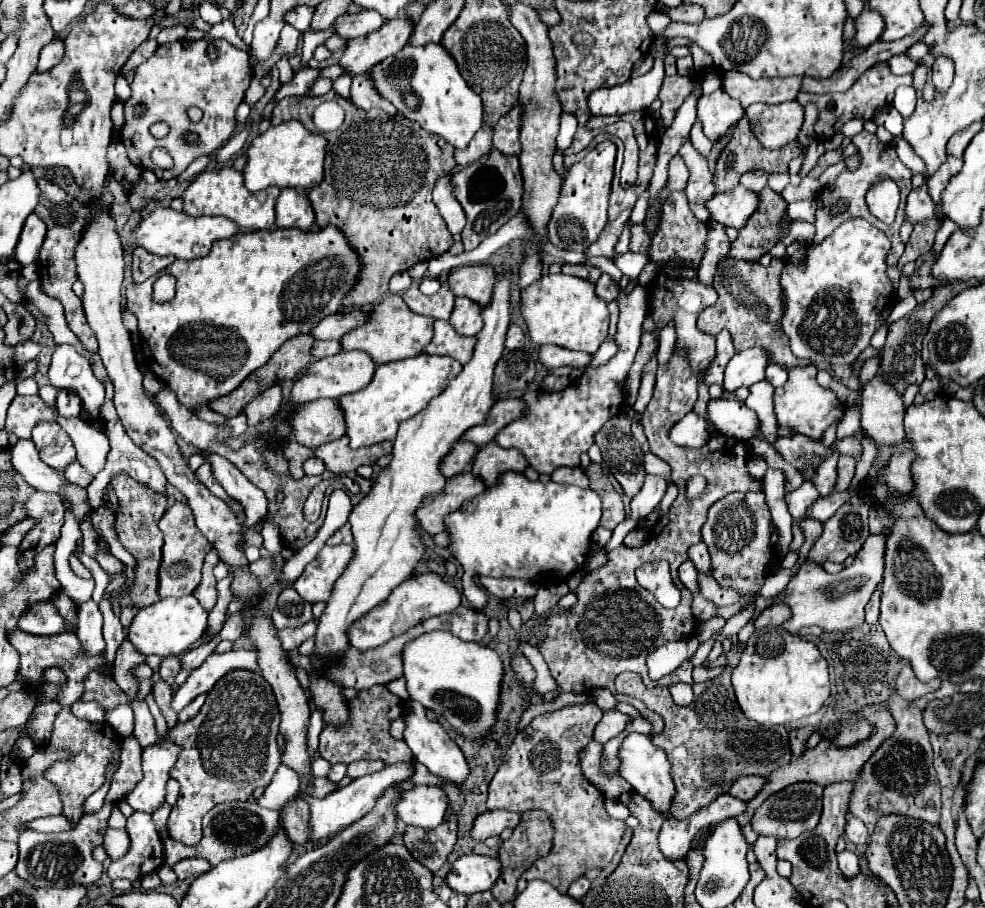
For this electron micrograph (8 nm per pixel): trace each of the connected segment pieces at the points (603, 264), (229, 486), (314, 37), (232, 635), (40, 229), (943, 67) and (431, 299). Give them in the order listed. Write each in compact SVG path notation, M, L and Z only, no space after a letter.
M591 257L588 258L586 262L583 262L583 264L599 268L602 273L610 275L617 285L619 285L619 282L623 276L620 269L606 257Z
M214 454L210 456L214 478L222 484L222 488L240 502L244 510L245 521L242 525L244 532L251 526L256 526L268 516L268 498L260 488L256 488L232 462Z
M332 28L328 30L320 30L320 32L312 32L312 30L306 30L304 32L304 46L302 46L302 60L300 64L308 64L308 60L312 58L312 52L316 46L320 46L326 38L330 38L334 34Z
M234 612L228 616L224 628L216 634L216 640L236 640L244 634L244 620L240 616L240 612Z
M32 212L24 222L20 242L16 246L16 260L22 266L36 262L40 246L44 242L44 234L46 234L46 224Z
M936 56L934 64L932 64L932 80L938 92L948 90L948 86L952 84L952 74L954 74L954 66L948 58L944 56Z
M442 274L438 278L440 290L434 296L424 296L418 286L410 286L406 292L402 292L402 300L408 304L408 308L416 314L424 314L430 318L442 318L448 320L454 310L454 294L448 286L448 274Z

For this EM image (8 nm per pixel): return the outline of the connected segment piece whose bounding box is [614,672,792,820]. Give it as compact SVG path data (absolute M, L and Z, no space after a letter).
M730 672L718 678L694 684L694 702L690 706L676 706L668 686L648 688L638 674L618 674L616 692L642 700L650 710L664 718L664 730L652 736L658 748L664 748L672 762L672 778L676 782L676 802L672 802L672 816L684 820L720 794L728 794L730 786L744 776L770 776L774 770L790 764L792 750L786 726L762 726L752 722L740 710L730 684Z

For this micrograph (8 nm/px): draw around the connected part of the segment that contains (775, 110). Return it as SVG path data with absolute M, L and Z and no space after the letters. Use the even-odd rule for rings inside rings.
M796 100L776 106L752 104L746 108L746 116L750 120L754 136L762 146L782 148L788 142L796 140L802 128L804 110Z

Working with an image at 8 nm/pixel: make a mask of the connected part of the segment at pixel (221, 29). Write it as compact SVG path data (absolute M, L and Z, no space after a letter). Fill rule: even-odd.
M231 12L231 16L228 20L222 20L220 24L214 24L212 26L212 30L206 34L206 38L212 42L212 40L216 40L216 38L224 38L224 40L228 40L232 46L236 46L238 50L244 50L244 52L248 52L248 46L242 42L242 38L236 34L235 27L233 25L233 19L235 12Z

